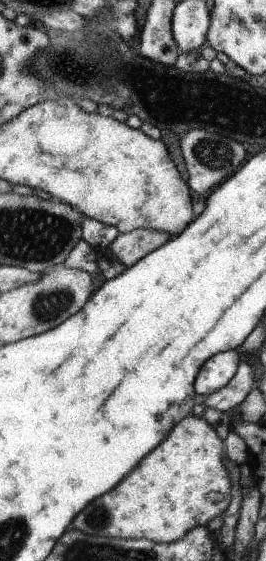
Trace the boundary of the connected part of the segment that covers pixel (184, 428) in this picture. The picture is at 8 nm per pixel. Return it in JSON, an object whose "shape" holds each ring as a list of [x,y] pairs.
{"shape":[[[189,415],[182,419],[164,439],[158,449],[152,451],[150,459],[118,487],[118,491],[108,491],[102,499],[86,505],[86,511],[74,519],[71,527],[90,536],[110,538],[145,538],[158,544],[170,544],[188,534],[196,525],[206,525],[230,503],[230,479],[222,465],[222,441],[217,437],[212,424],[206,419]]]}

